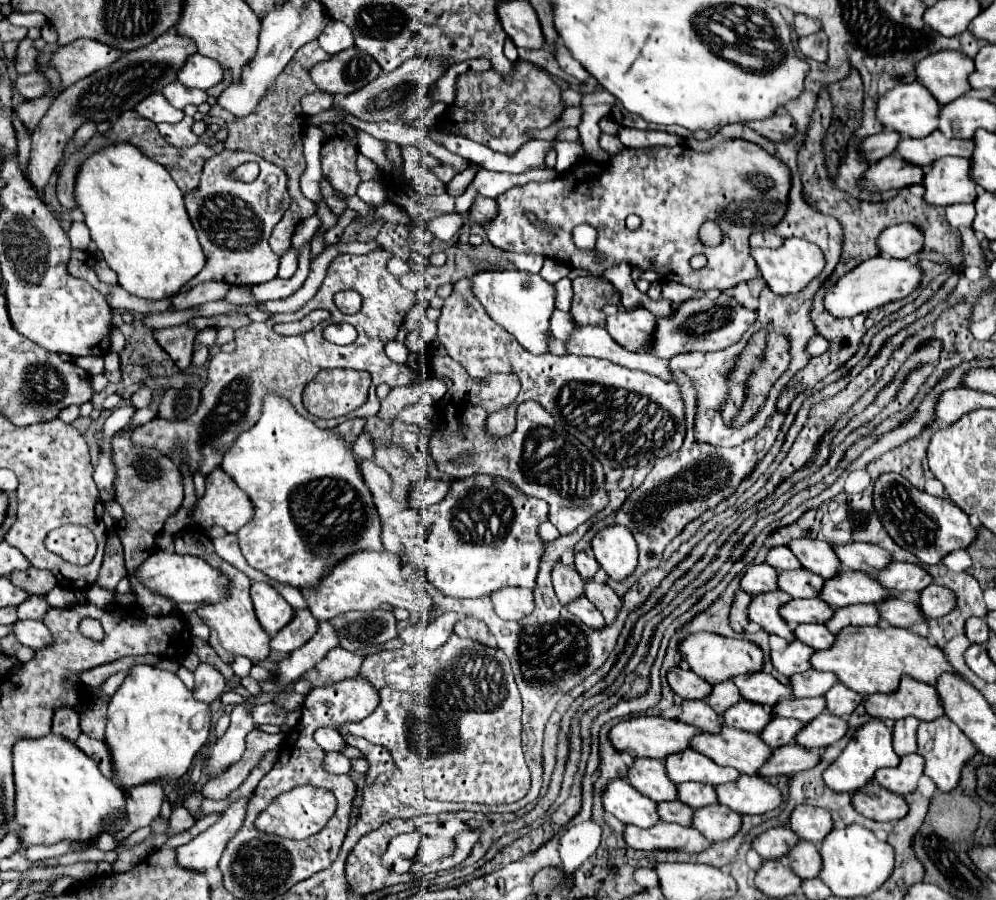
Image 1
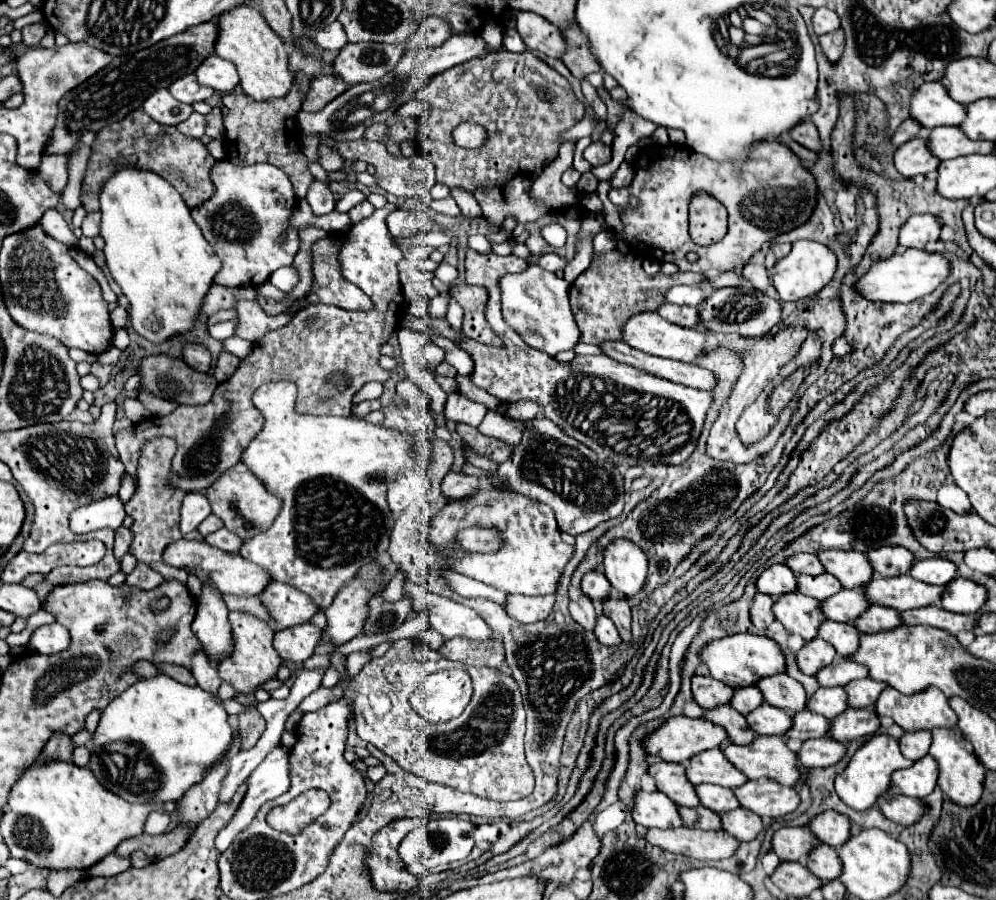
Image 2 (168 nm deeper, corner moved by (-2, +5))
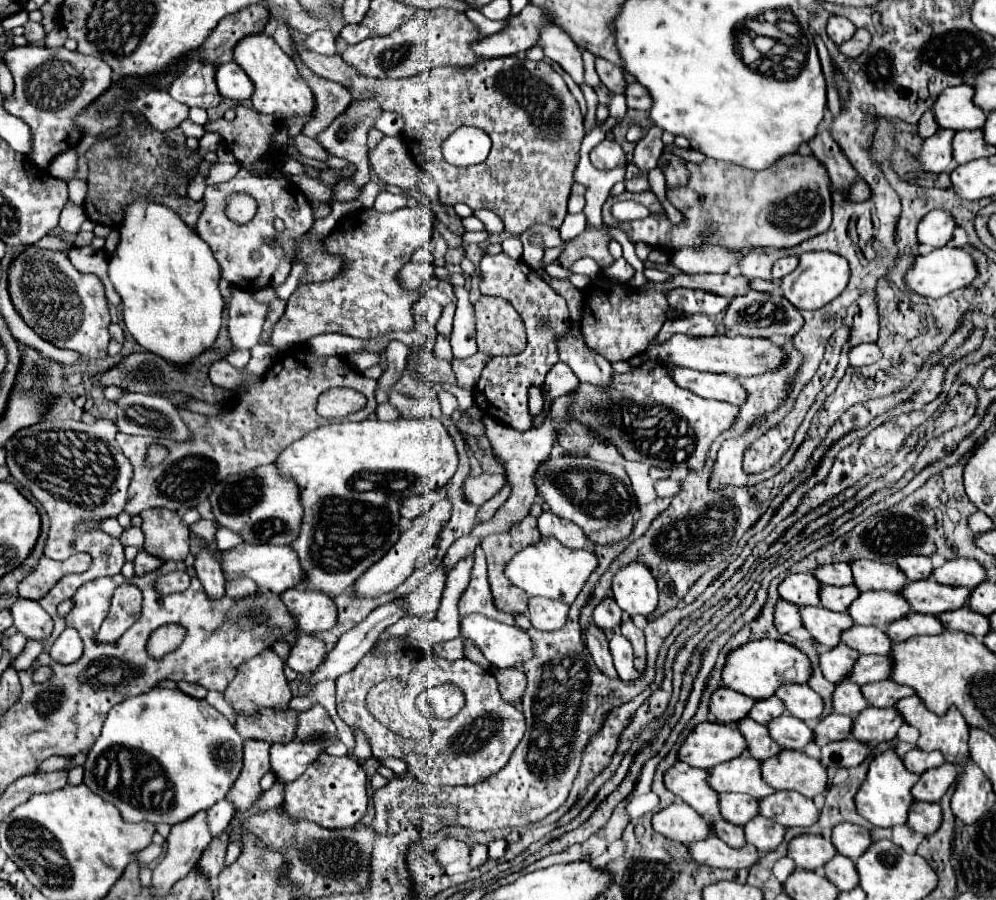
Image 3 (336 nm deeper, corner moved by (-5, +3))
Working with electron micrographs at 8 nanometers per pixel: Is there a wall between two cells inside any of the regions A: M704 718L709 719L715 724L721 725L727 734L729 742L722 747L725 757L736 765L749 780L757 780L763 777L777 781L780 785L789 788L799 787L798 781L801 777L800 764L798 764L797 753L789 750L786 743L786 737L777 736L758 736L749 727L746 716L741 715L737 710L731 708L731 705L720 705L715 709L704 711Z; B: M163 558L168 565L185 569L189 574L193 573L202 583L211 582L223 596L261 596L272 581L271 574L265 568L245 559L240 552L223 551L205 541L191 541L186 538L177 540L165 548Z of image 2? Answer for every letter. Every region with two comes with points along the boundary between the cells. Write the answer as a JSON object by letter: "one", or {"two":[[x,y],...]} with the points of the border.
{"A":{"two":[[758,736],[747,745],[729,742]]},"B":"one"}

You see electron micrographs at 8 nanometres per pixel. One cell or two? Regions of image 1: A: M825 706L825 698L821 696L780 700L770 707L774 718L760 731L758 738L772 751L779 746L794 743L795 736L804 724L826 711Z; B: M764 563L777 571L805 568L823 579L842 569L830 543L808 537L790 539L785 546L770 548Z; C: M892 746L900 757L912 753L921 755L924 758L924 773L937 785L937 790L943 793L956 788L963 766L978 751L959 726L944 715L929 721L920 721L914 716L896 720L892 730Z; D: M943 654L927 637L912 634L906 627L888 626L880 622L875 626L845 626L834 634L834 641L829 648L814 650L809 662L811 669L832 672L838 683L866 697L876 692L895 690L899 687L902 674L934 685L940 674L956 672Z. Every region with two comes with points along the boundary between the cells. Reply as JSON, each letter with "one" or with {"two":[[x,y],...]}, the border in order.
{"A":{"two":[[774,716],[795,717],[803,724]]},"B":{"two":[[786,544],[786,547],[796,557],[802,567]]},"C":{"two":[[920,721],[915,731],[916,752]]},"D":"one"}

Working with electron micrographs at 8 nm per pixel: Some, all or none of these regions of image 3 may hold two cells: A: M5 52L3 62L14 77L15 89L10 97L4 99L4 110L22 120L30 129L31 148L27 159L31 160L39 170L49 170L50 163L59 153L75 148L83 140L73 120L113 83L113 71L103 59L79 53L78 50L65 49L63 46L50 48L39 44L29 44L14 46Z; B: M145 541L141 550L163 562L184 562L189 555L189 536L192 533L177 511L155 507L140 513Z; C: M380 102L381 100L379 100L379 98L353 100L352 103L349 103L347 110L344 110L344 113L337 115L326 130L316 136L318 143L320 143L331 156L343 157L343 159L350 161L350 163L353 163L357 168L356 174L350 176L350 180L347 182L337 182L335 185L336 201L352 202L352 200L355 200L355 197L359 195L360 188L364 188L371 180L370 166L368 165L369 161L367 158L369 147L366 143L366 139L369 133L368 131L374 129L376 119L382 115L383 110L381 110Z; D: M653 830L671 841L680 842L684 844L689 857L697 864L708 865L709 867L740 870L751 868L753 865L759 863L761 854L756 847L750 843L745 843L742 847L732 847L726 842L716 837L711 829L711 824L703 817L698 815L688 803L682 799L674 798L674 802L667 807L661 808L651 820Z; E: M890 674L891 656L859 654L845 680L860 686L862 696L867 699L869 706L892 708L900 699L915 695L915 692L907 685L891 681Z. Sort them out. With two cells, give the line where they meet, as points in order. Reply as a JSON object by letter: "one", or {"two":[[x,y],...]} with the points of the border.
{"A":"one","B":"one","C":"one","D":{"two":[[712,834],[705,838],[690,841],[686,846]]},"E":{"two":[[888,679],[866,682],[860,686]]}}

